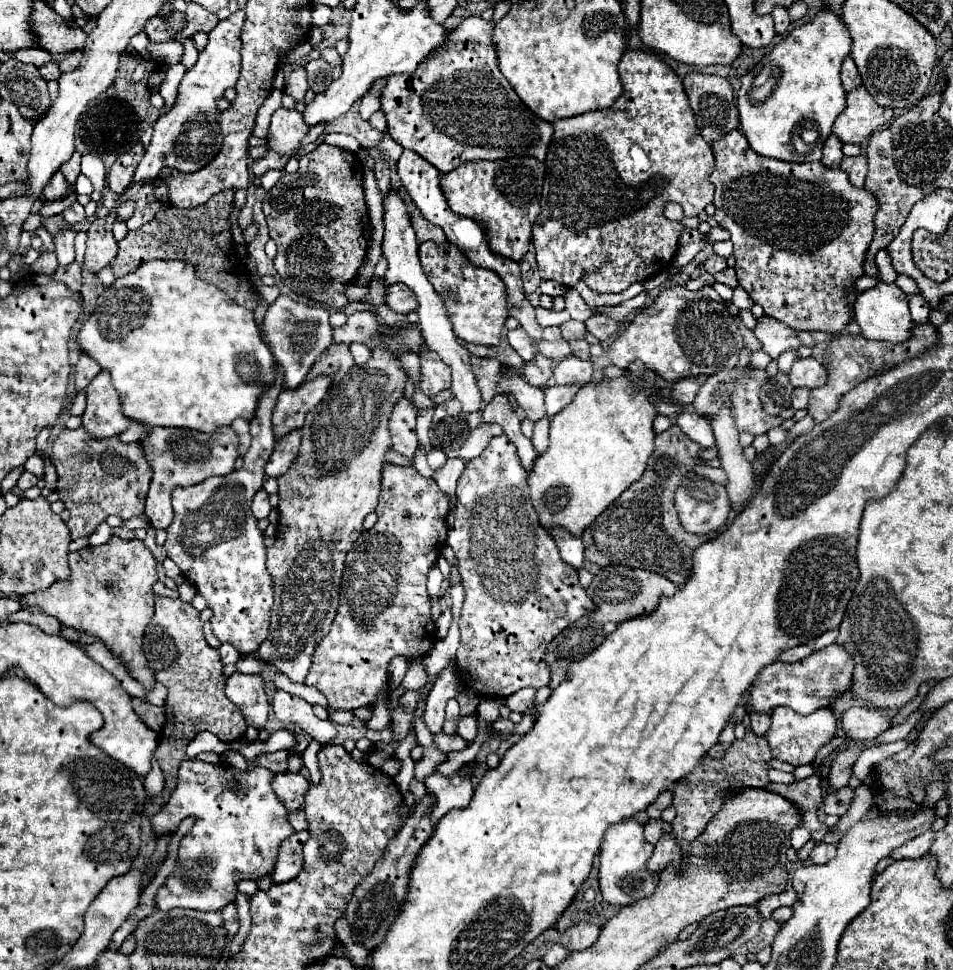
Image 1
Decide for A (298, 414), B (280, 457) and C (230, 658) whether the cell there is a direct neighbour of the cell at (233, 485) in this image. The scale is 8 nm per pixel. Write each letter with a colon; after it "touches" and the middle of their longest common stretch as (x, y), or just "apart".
A: touches (272, 413)
B: touches (268, 458)
C: touches (233, 646)

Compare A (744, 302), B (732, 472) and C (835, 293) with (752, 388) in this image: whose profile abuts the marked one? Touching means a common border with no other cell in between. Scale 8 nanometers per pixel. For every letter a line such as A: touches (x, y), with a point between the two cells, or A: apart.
A: apart
B: touches (732, 417)
C: apart

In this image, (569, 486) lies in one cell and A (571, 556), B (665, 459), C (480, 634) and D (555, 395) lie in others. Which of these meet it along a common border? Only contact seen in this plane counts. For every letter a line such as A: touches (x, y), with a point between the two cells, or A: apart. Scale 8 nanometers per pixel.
A: touches (565, 529)
B: touches (624, 489)
C: touches (533, 506)
D: touches (567, 404)

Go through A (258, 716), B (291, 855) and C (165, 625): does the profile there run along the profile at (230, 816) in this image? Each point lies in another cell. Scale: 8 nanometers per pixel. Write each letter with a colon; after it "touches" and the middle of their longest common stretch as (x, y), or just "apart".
A: apart
B: touches (277, 851)
C: touches (177, 781)

